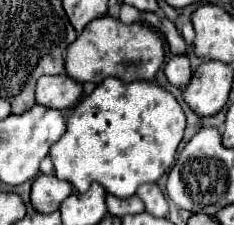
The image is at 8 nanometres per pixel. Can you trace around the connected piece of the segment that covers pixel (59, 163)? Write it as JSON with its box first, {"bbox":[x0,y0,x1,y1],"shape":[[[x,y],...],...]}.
{"bbox":[49,79,185,197],"shape":[[[105,79],[101,81],[95,91],[83,97],[73,115],[67,119],[67,131],[63,137],[53,143],[49,157],[55,165],[55,175],[59,179],[69,181],[75,191],[87,191],[91,183],[101,183],[107,193],[115,197],[131,197],[139,185],[155,183],[175,161],[175,153],[179,143],[183,141],[185,131],[185,113],[177,99],[165,87],[159,87],[151,81],[131,81],[125,83],[121,79]]]}

